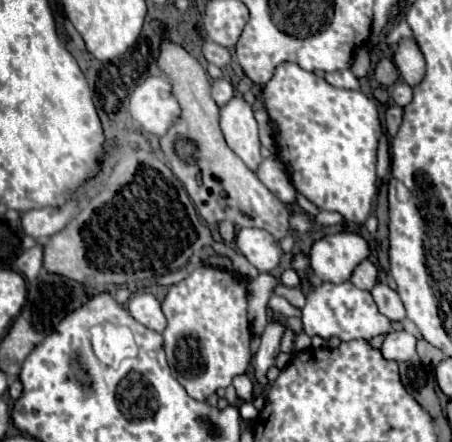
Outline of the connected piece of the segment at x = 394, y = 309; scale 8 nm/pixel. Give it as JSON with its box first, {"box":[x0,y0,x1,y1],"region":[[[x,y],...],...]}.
{"box":[371,281,405,321],"region":[[[379,281],[373,289],[371,289],[371,295],[379,307],[379,311],[389,317],[391,321],[403,321],[405,319],[405,307],[399,299],[399,295],[383,281]]]}

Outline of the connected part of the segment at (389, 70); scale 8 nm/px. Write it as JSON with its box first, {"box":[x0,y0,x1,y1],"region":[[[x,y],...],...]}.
{"box":[375,57,399,87],"region":[[[387,57],[381,59],[381,61],[377,63],[377,67],[375,67],[375,79],[377,79],[377,83],[381,83],[381,85],[385,85],[385,87],[395,85],[397,79],[399,79],[399,71],[397,71],[395,63],[393,63],[391,59],[387,59]]]}

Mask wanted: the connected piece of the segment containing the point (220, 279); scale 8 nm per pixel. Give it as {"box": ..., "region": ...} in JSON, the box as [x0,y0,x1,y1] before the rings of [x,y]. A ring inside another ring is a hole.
{"box":[161,265,251,401],"region":[[[201,265],[187,279],[169,287],[161,309],[167,319],[163,339],[169,367],[193,399],[205,401],[217,389],[231,385],[235,375],[247,373],[251,329],[247,323],[245,279]]]}

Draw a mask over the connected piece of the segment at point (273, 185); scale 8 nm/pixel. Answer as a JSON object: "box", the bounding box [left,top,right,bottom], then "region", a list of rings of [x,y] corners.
{"box":[257,157,297,205],"region":[[[269,157],[265,159],[259,169],[257,169],[257,177],[259,181],[277,197],[281,199],[285,205],[297,205],[297,199],[295,199],[295,187],[287,175],[287,169],[285,165],[281,165],[281,161]]]}

